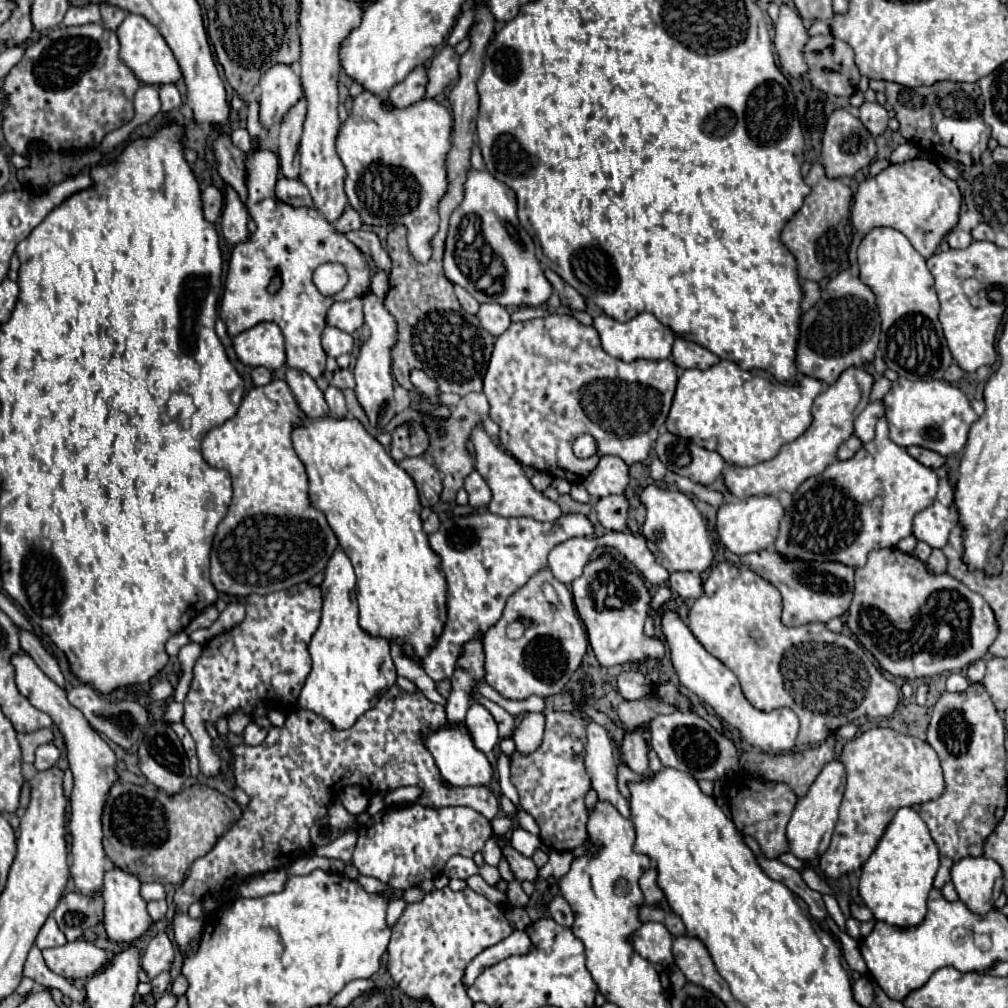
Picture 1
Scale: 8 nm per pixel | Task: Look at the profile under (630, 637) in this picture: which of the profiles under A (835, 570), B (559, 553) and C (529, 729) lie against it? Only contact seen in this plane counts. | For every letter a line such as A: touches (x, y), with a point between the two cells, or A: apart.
A: apart
B: touches (581, 573)
C: apart

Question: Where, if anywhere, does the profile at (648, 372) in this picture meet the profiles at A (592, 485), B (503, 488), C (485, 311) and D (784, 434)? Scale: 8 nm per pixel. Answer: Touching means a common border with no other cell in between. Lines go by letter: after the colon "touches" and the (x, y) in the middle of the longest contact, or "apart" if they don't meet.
A: touches (601, 457)
B: touches (511, 454)
C: touches (504, 331)
D: touches (672, 399)

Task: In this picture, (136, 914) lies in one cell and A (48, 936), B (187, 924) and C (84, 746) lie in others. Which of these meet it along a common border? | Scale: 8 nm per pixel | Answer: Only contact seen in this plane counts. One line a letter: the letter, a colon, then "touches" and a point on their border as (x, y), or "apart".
A: apart
B: apart
C: touches (103, 879)

